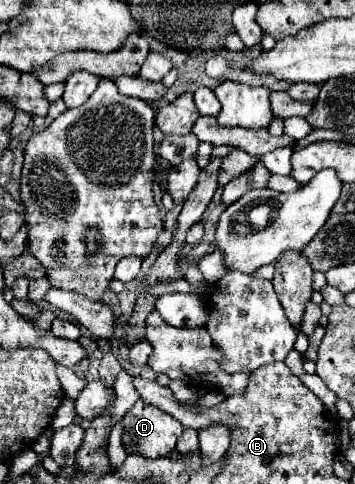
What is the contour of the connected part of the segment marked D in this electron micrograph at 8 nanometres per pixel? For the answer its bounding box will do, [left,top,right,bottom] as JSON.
[122,401,184,459]

